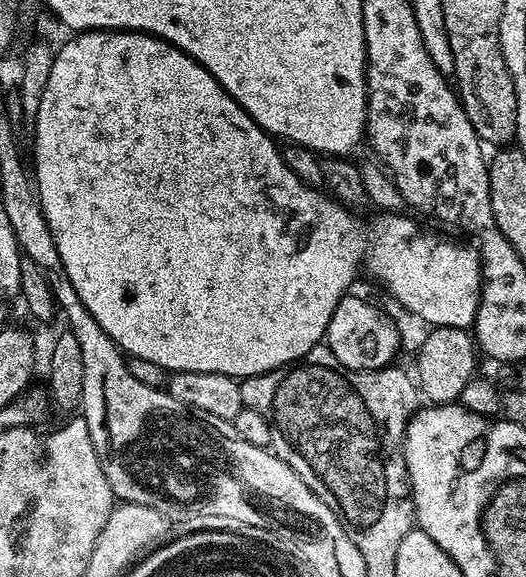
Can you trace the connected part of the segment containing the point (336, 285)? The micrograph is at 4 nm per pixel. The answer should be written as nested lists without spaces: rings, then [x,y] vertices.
[[[87,30],[70,38],[73,39],[61,51],[58,49],[53,55],[54,66],[51,68],[51,74],[48,77],[47,88],[44,89],[42,99],[39,100],[36,126],[31,131],[31,137],[33,137],[33,162],[37,165],[37,174],[35,170],[35,189],[37,197],[41,200],[41,207],[45,213],[47,224],[51,228],[51,236],[55,240],[55,248],[59,252],[61,267],[67,272],[67,276],[79,296],[79,300],[83,300],[87,312],[91,312],[91,316],[95,316],[95,320],[99,320],[101,331],[115,345],[120,346],[126,355],[142,358],[143,360],[151,360],[154,364],[159,364],[167,372],[179,370],[183,372],[219,372],[238,380],[250,378],[263,372],[271,372],[280,366],[289,365],[290,362],[298,362],[304,354],[311,352],[311,348],[322,345],[327,332],[327,324],[331,324],[331,312],[335,312],[335,304],[339,304],[339,300],[350,293],[352,286],[349,285],[356,280],[357,273],[361,270],[361,265],[365,265],[369,269],[371,277],[378,278],[385,285],[386,292],[403,309],[410,310],[415,317],[429,322],[428,325],[430,327],[446,326],[447,328],[459,328],[460,330],[472,327],[479,308],[479,296],[481,295],[481,258],[472,245],[460,246],[459,243],[452,242],[449,238],[440,238],[439,235],[432,234],[431,231],[424,230],[421,226],[416,226],[404,213],[381,212],[376,215],[378,217],[377,220],[373,220],[364,226],[356,218],[358,215],[352,209],[338,202],[335,197],[322,192],[320,189],[303,184],[303,180],[299,180],[299,176],[295,176],[295,172],[291,172],[291,168],[287,168],[284,153],[279,149],[278,143],[270,135],[266,134],[264,128],[258,122],[254,122],[249,113],[221,87],[219,80],[215,80],[215,76],[211,76],[211,72],[207,72],[207,68],[199,65],[191,55],[185,54],[169,42],[156,38],[153,34],[138,34],[135,30]]]

